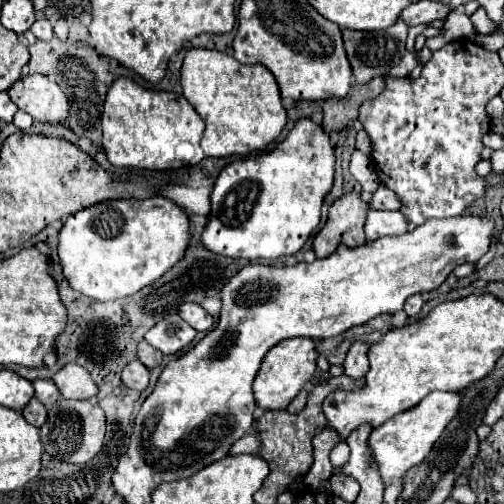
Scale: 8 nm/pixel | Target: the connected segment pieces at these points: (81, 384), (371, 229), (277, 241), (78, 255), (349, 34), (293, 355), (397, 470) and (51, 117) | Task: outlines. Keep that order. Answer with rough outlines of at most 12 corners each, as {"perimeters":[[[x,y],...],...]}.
{"perimeters":[[[64,365],[52,379],[64,399],[98,393],[90,373]],[[368,211],[366,241],[402,235],[408,223],[400,211]],[[322,125],[222,169],[202,233],[226,257],[302,249],[334,183]],[[166,197],[72,213],[58,255],[96,301],[138,293],[190,245]],[[408,27],[342,29],[358,83],[388,75],[406,51]],[[280,341],[254,379],[258,407],[286,409],[316,373],[316,343]],[[434,391],[370,433],[384,483],[422,463],[458,415]],[[44,75],[10,89],[18,109],[42,123],[62,123],[70,103]]]}

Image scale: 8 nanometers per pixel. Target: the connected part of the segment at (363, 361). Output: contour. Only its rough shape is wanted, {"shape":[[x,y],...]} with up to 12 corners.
{"shape":[[356,341],[344,361],[352,379],[366,377],[368,345]]}

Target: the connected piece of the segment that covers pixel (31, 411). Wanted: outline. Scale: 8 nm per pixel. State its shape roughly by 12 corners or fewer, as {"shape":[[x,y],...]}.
{"shape":[[36,397],[22,409],[34,427],[46,421],[46,409]]}

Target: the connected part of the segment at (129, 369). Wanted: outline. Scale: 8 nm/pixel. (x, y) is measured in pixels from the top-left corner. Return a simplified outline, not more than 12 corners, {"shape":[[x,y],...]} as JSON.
{"shape":[[136,359],[122,371],[126,387],[144,391],[148,369]]}

